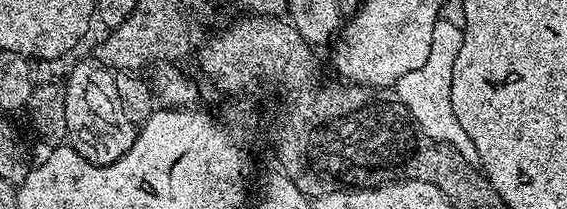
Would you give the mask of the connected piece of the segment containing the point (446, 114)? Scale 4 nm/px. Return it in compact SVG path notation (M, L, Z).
M438 21L437 32L433 40L431 52L427 55L427 64L423 68L415 68L415 72L407 72L397 81L395 98L406 106L414 125L428 139L443 142L455 148L460 156L468 162L477 162L475 144L471 144L471 136L459 128L453 118L453 109L449 106L451 100L451 72L455 68L455 56L461 47L462 31L453 22Z

